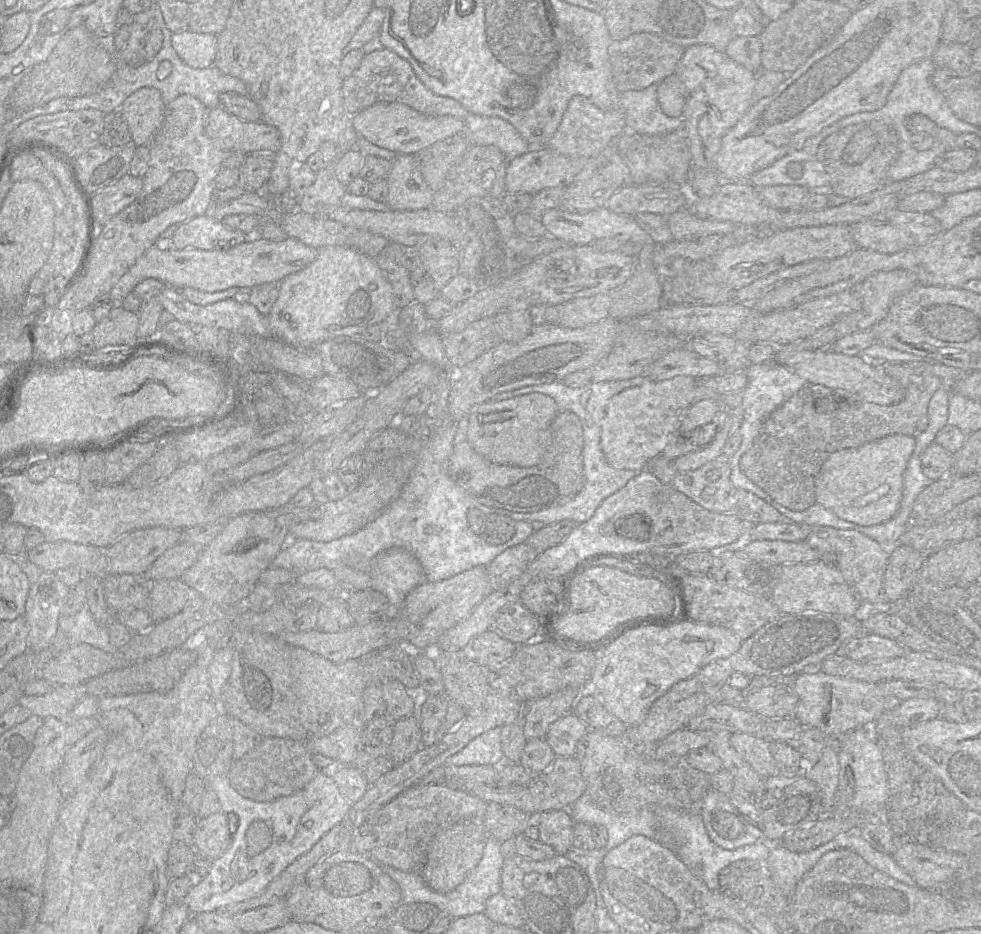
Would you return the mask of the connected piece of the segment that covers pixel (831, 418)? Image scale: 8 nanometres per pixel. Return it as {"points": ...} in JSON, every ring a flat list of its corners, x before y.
{"points":[[883,363,874,366,880,367,903,386,905,396,899,403,878,405,848,391,806,383,764,422,751,448,740,459,743,474,779,504,792,511,804,511,816,503,816,478,833,452,856,448,892,434,916,438,927,427,929,401,941,386,942,379,930,373,915,371,905,363]]}

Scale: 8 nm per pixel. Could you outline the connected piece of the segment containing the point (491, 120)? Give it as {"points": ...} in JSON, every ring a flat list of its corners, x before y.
{"points":[[468,114,464,120,470,132,471,145,496,146,507,162,530,151,530,144,517,129,500,117]]}

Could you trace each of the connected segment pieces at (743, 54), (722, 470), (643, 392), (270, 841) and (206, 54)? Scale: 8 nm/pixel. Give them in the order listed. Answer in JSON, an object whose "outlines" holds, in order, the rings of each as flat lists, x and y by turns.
{"outlines":[[[734,36,728,44,726,55,750,71,762,71,762,45,758,36]],[[721,454,696,470,677,473,673,487,709,511,735,512,738,489,730,480,729,459]],[[683,375,662,381,646,380,613,396,601,421,600,446,607,462,621,470,646,469,651,460,662,454,671,434,682,425,696,387,695,378]],[[322,772,301,790,280,797,271,802,256,802,241,796,230,784,226,775,206,780,207,789,216,793,221,812,233,813,238,819,232,843,225,854,213,861,208,875,193,886,181,902,184,902,195,917,203,912,215,912,221,907,243,902,258,896,290,864,307,853,328,831,345,820,351,810,351,803,339,792,334,780]],[[173,33,172,47,190,67,203,69,215,65,217,36,208,33]]]}

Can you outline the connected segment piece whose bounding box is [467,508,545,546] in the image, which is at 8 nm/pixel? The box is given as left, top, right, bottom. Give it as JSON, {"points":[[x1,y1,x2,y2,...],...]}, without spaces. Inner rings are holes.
{"points":[[477,508,468,511,467,520,472,532,492,546,506,544,513,537,514,545,525,543,534,531,545,526,542,522,518,521,503,514,486,515]]}

